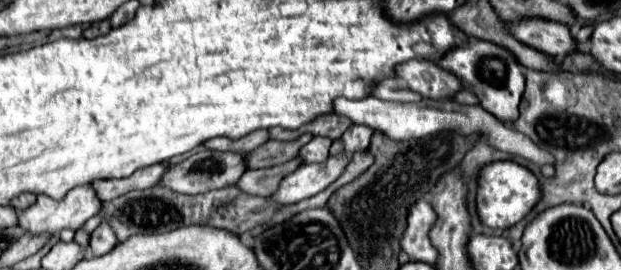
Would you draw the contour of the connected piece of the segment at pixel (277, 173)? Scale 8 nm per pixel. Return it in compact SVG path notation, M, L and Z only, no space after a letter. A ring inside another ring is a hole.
M295 157L293 161L287 161L287 165L275 165L275 167L267 167L267 169L255 169L255 171L245 171L241 175L241 179L237 181L237 187L249 195L259 195L259 197L269 197L279 181L295 171L301 165L299 157Z

